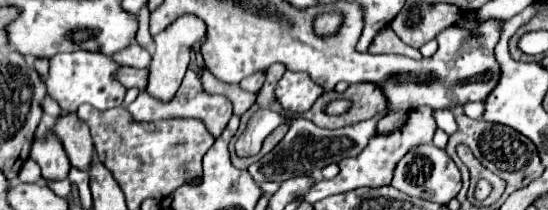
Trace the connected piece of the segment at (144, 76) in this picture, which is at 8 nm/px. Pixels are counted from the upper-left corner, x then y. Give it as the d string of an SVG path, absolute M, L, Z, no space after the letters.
M124 66L124 68L116 74L116 78L120 78L120 82L124 82L126 88L136 86L136 88L144 90L144 88L146 88L146 80L148 80L148 70L146 70L146 68L140 70L140 68Z

